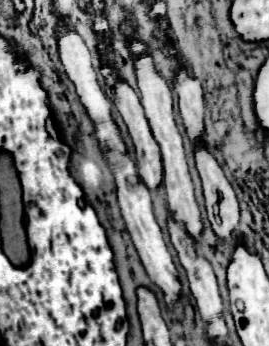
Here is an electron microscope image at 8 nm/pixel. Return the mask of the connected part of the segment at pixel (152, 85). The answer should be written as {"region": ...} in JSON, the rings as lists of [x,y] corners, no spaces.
{"region":[[[131,42],[131,52],[135,56],[139,56],[135,60],[135,70],[137,70],[137,82],[139,82],[139,90],[141,90],[141,104],[145,108],[145,116],[149,120],[151,132],[157,140],[157,144],[161,146],[161,156],[163,156],[163,184],[167,190],[167,202],[169,202],[169,210],[173,214],[173,220],[181,222],[187,230],[187,234],[191,238],[199,238],[203,232],[203,222],[201,222],[201,214],[199,214],[199,206],[195,202],[193,196],[193,182],[187,170],[187,162],[185,162],[185,152],[183,152],[183,140],[181,134],[175,126],[173,120],[173,104],[171,104],[171,88],[161,80],[161,76],[157,74],[151,56],[147,54],[147,48],[141,42]]]}

